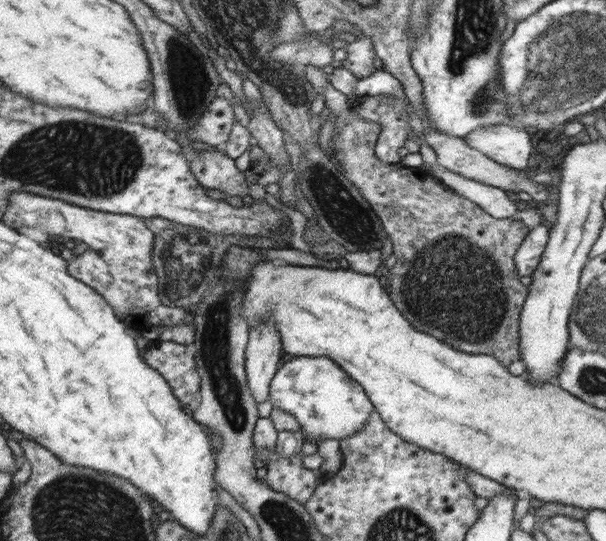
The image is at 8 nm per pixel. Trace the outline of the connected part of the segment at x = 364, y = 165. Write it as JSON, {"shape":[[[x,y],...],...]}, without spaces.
{"shape":[[[313,65],[306,66],[307,80],[312,84],[313,90],[316,92],[316,96],[324,96],[325,104],[330,110],[330,114],[335,115],[335,128],[332,133],[332,141],[330,146],[334,148],[335,160],[339,163],[341,170],[344,171],[344,175],[359,189],[361,196],[371,204],[373,211],[378,215],[383,230],[386,235],[389,236],[393,243],[393,253],[397,257],[397,264],[390,270],[389,276],[387,276],[387,284],[389,284],[387,293],[393,298],[394,305],[405,315],[405,318],[414,326],[417,331],[429,334],[433,338],[437,338],[440,342],[446,343],[452,346],[455,350],[460,350],[467,354],[489,354],[494,356],[501,366],[508,367],[511,362],[520,359],[519,347],[521,345],[521,335],[519,335],[519,321],[520,312],[522,311],[523,303],[527,298],[529,289],[527,285],[523,285],[519,278],[521,277],[517,273],[517,267],[515,267],[515,261],[513,257],[519,248],[519,245],[523,243],[523,240],[530,232],[529,228],[523,225],[521,221],[513,221],[511,218],[493,218],[477,204],[463,196],[459,196],[457,193],[449,190],[438,178],[433,176],[425,167],[409,167],[403,165],[401,162],[397,164],[387,164],[379,160],[374,153],[374,146],[380,133],[380,126],[376,122],[369,122],[360,118],[358,114],[352,109],[352,105],[348,100],[346,94],[340,93],[339,90],[333,88],[326,73],[322,68],[317,68]]]}

